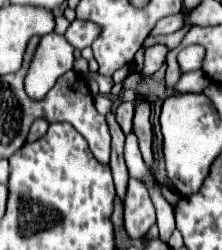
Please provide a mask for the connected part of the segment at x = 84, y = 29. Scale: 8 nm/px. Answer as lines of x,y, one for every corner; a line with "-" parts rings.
74,20
74,22
70,22
70,26
68,26
64,36
74,48
82,50
82,48
90,46
94,42
94,36
98,36
98,34
100,34
100,28
94,22

